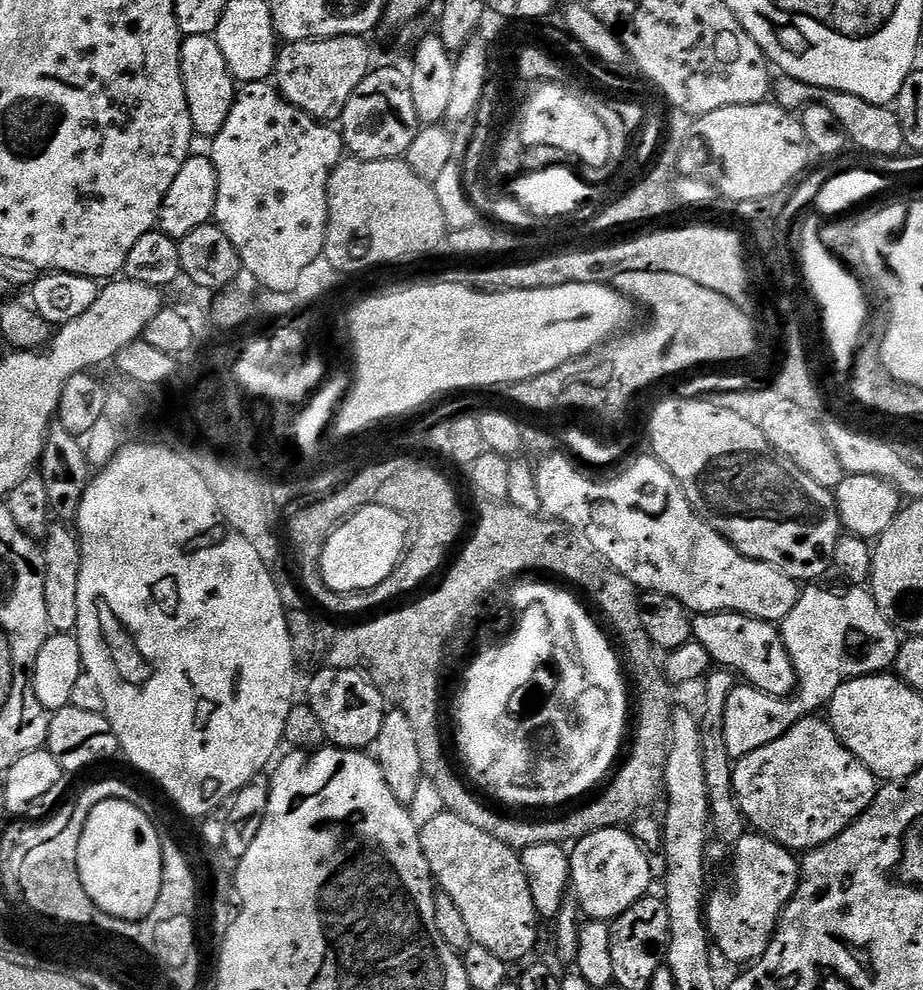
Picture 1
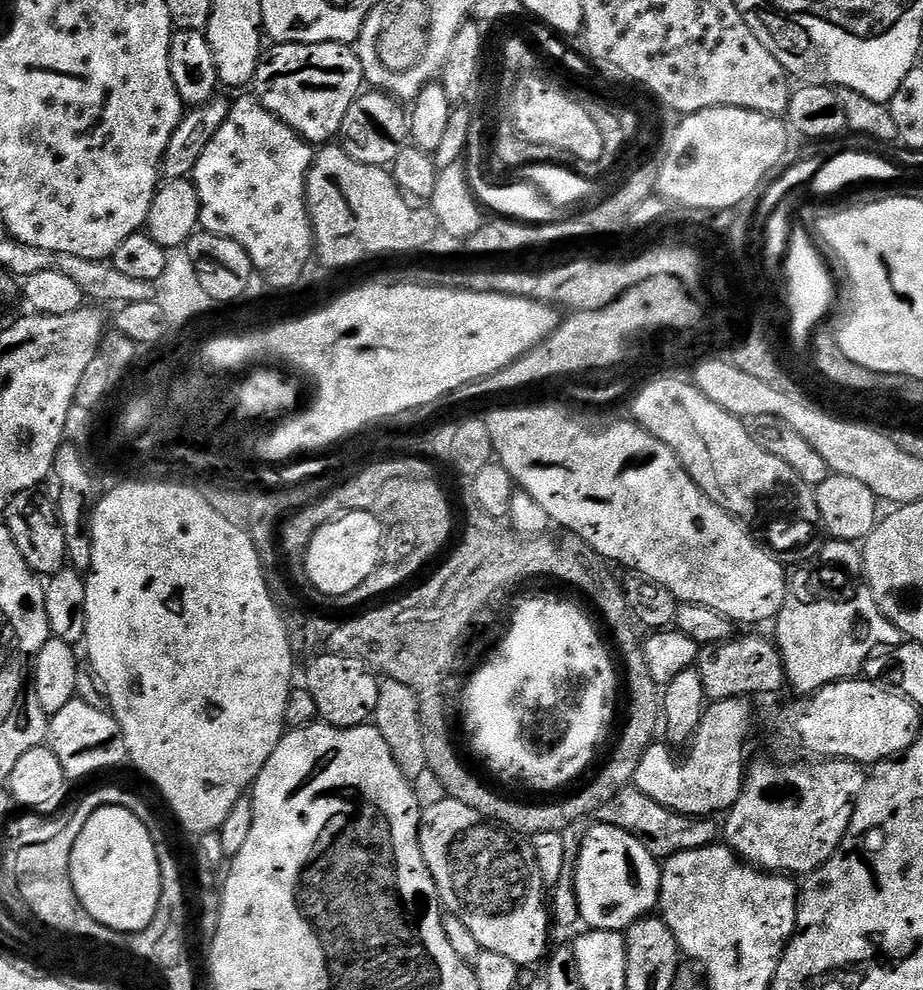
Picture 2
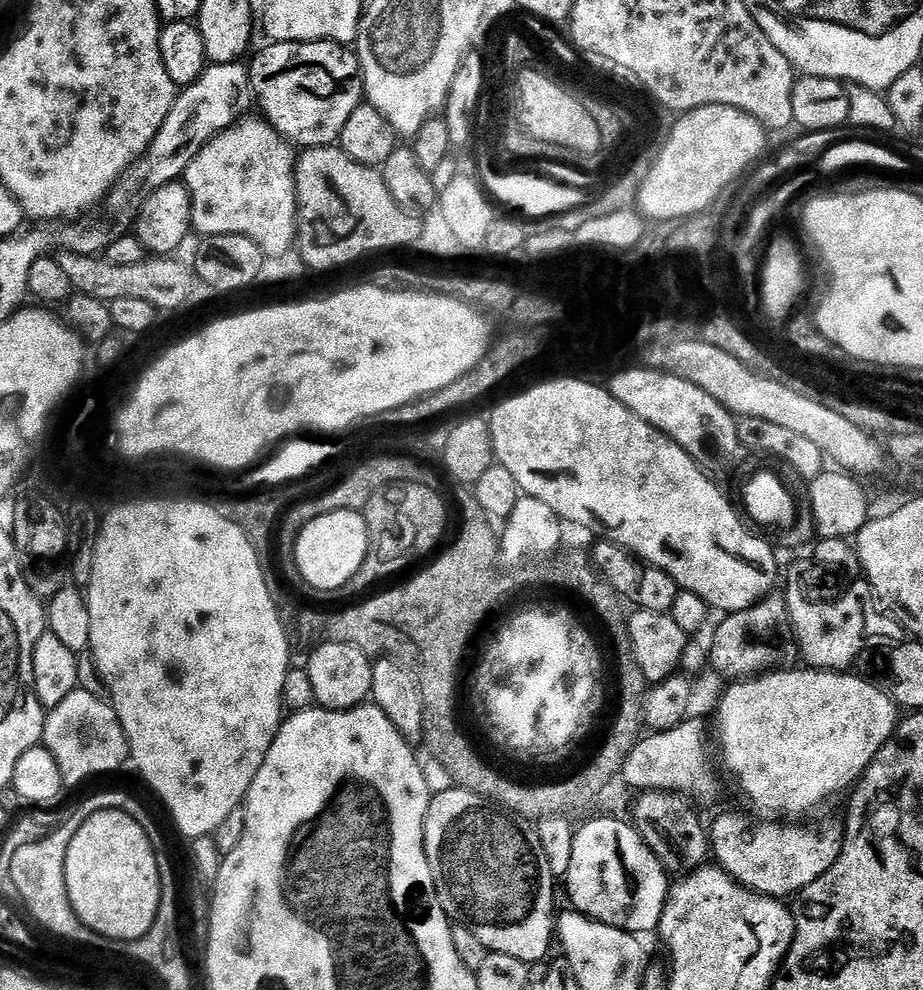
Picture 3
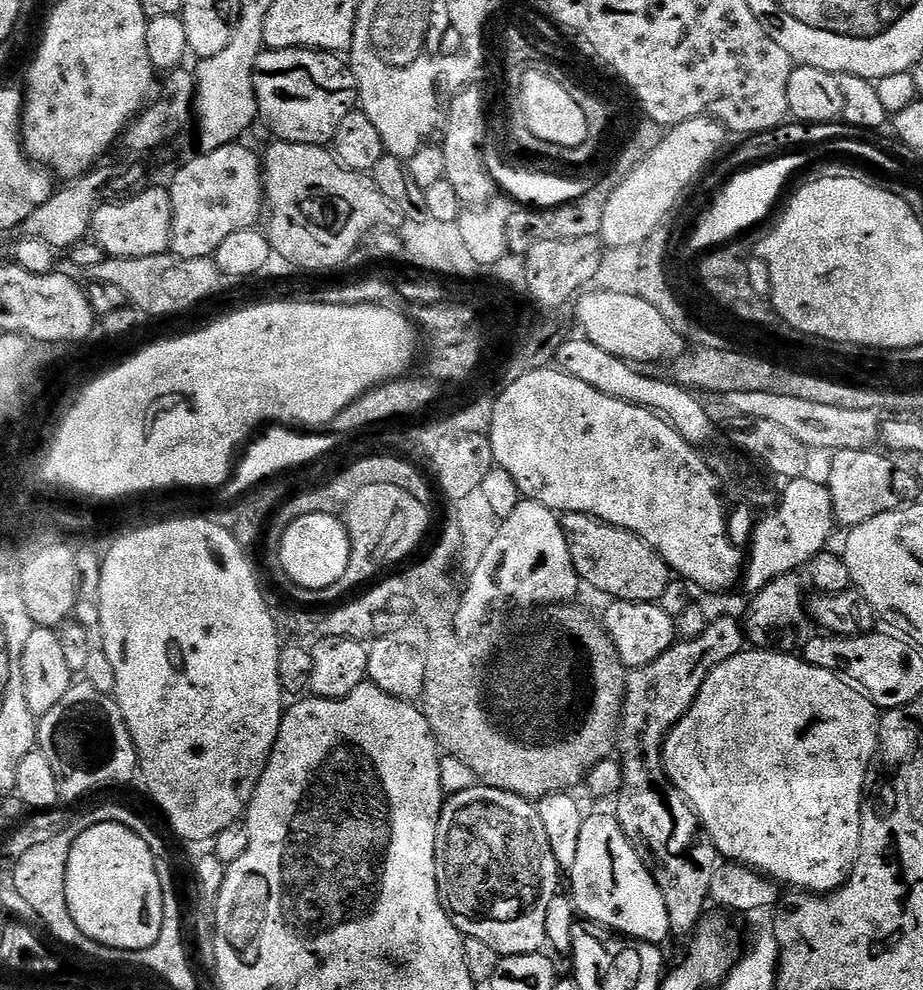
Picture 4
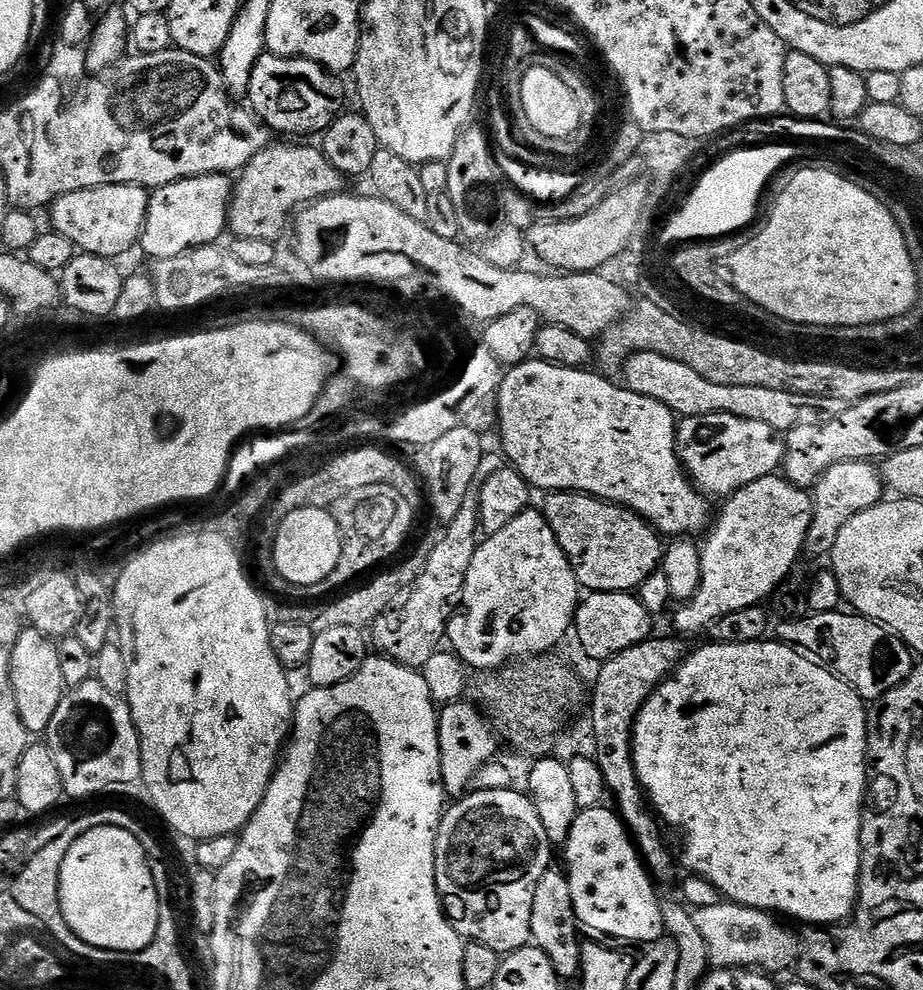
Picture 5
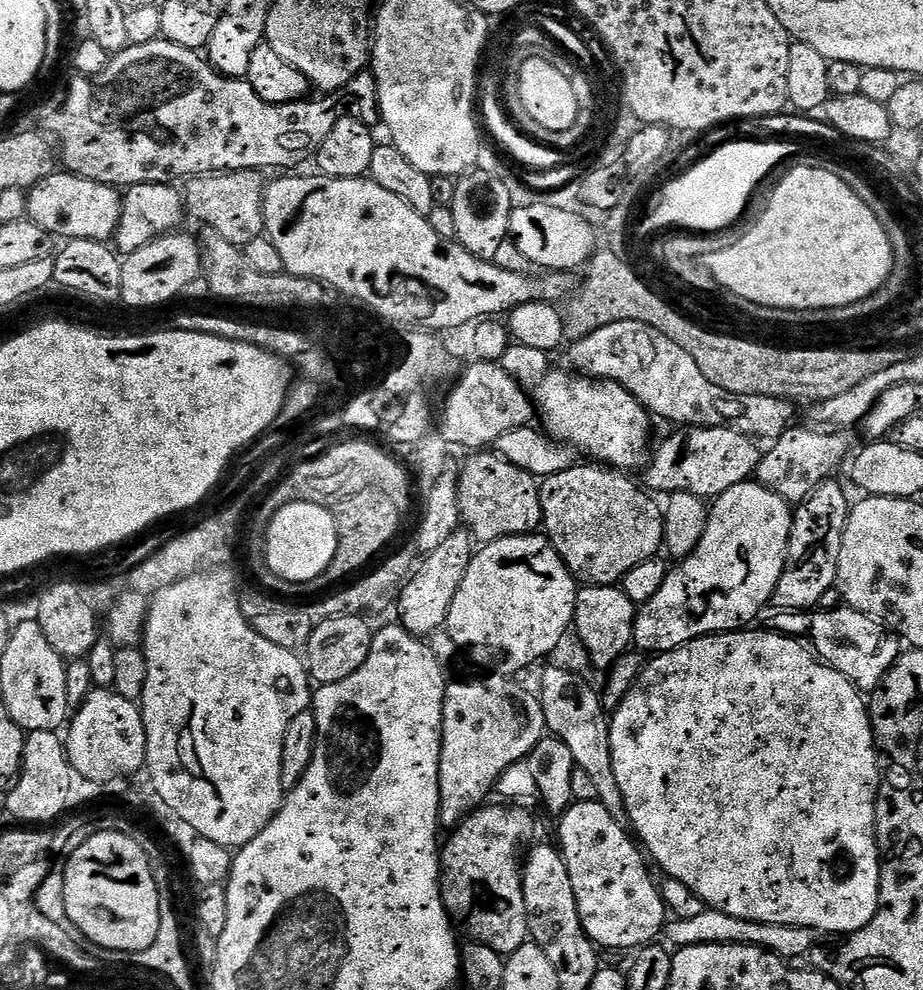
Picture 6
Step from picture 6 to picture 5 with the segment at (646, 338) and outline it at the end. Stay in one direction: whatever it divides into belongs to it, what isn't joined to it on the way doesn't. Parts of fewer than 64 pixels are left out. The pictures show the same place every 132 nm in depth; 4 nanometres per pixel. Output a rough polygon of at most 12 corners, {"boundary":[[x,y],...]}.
{"boundary":[[653,352],[622,376],[677,417],[734,414],[781,434],[826,424],[838,398],[722,386]]}

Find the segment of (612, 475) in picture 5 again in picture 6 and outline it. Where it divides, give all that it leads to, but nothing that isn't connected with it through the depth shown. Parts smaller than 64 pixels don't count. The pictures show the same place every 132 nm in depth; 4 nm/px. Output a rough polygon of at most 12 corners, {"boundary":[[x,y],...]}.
{"boundary":[[513,343],[498,363],[548,436],[613,470],[650,452],[648,409],[621,384],[551,372]]}

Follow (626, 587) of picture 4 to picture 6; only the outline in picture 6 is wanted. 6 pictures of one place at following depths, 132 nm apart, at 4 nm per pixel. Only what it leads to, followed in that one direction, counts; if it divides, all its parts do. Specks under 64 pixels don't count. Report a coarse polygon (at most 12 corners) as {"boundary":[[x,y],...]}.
{"boundary":[[599,462],[539,481],[542,528],[581,585],[664,547],[664,509]]}

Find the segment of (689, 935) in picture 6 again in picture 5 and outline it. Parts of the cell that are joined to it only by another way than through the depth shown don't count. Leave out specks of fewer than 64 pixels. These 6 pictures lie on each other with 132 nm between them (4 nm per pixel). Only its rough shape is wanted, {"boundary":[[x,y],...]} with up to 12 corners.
{"boundary":[[724,900],[695,909],[713,967],[795,967],[799,935]]}

